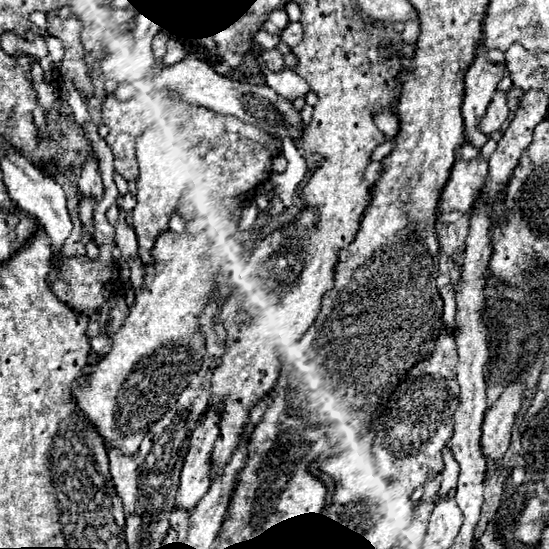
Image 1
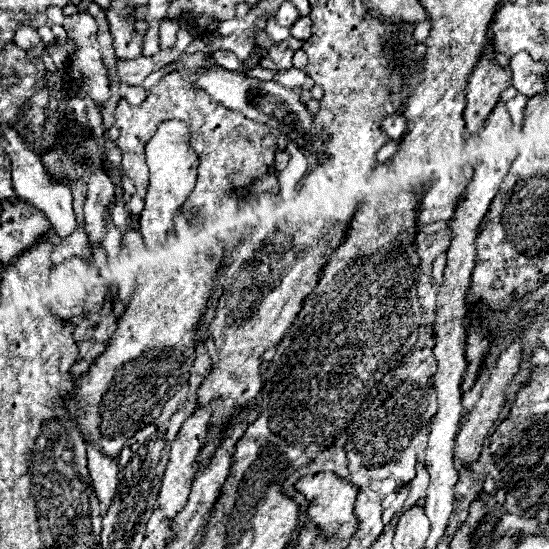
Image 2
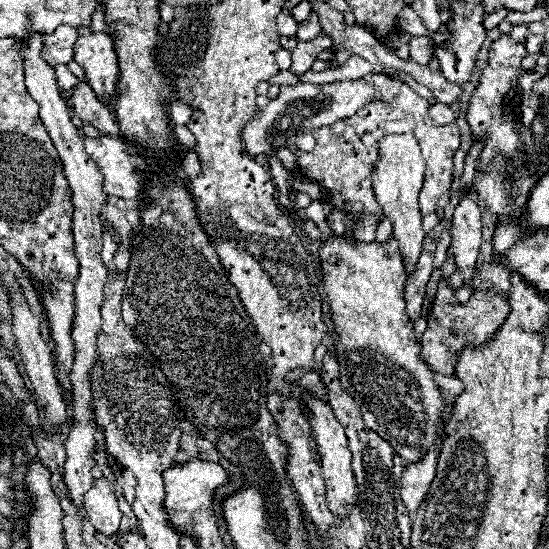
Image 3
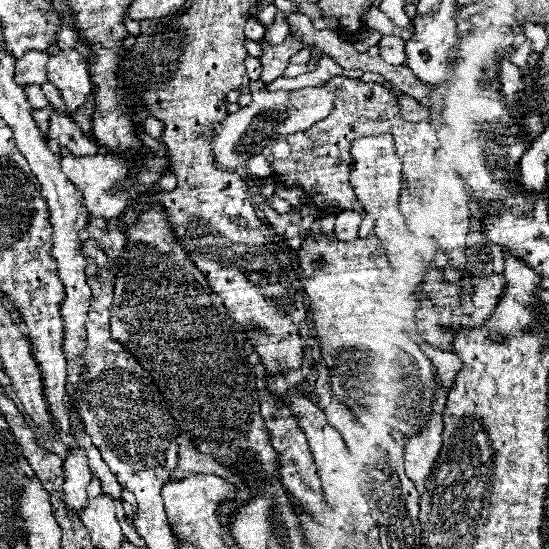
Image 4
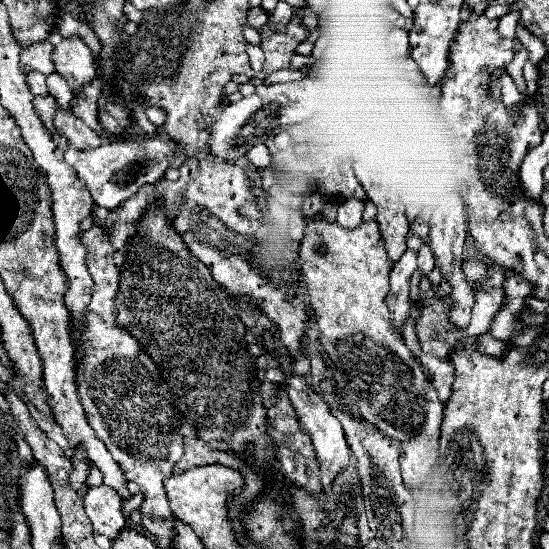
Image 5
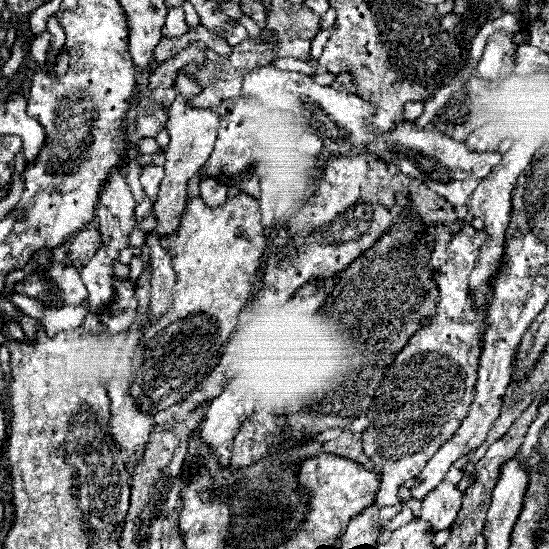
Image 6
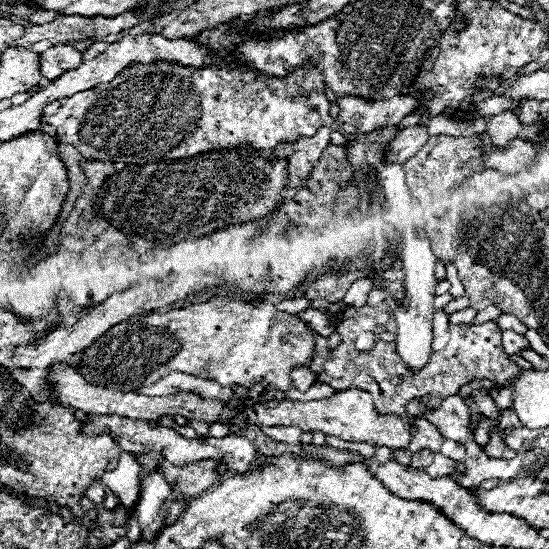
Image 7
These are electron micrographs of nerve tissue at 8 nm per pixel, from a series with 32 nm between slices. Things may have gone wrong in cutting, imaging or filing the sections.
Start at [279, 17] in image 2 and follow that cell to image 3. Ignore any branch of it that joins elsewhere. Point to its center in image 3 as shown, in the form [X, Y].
[302, 12]

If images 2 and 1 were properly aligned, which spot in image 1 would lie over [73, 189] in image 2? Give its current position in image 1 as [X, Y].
[65, 191]

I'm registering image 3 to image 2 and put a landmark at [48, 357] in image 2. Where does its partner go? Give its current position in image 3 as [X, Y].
[485, 377]

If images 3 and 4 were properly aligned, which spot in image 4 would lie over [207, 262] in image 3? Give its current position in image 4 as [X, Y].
[192, 274]

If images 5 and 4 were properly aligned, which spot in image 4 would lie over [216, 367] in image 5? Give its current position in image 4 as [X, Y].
[213, 377]

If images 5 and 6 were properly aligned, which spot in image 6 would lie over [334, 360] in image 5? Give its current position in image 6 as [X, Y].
[219, 342]

